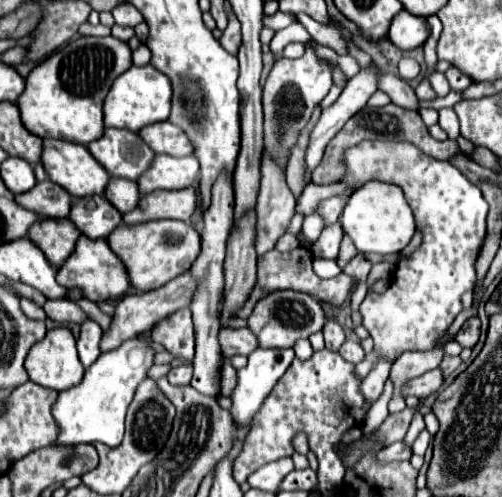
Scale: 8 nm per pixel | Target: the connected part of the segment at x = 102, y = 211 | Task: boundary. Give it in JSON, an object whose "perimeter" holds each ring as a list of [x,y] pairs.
{"perimeter":[[[84,196],[74,202],[68,218],[88,238],[106,238],[122,222],[122,214],[104,196]]]}

